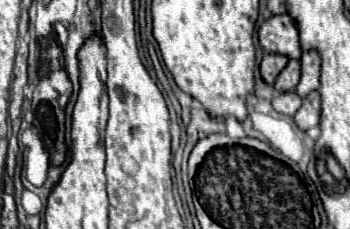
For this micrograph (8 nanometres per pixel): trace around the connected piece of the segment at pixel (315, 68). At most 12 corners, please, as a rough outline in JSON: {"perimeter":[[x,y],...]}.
{"perimeter":[[304,51],[302,79],[296,87],[300,97],[320,89],[320,57]]}

